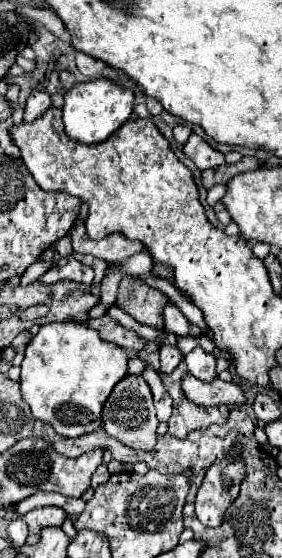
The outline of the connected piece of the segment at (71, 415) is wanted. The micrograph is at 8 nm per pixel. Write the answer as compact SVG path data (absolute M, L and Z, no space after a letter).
M46 323L26 345L24 361L20 365L20 391L22 399L30 405L32 415L64 437L80 437L84 433L100 431L102 419L100 411L104 401L108 399L114 383L128 375L126 371L126 351L114 343L106 343L100 339L98 331L84 327L84 323Z

